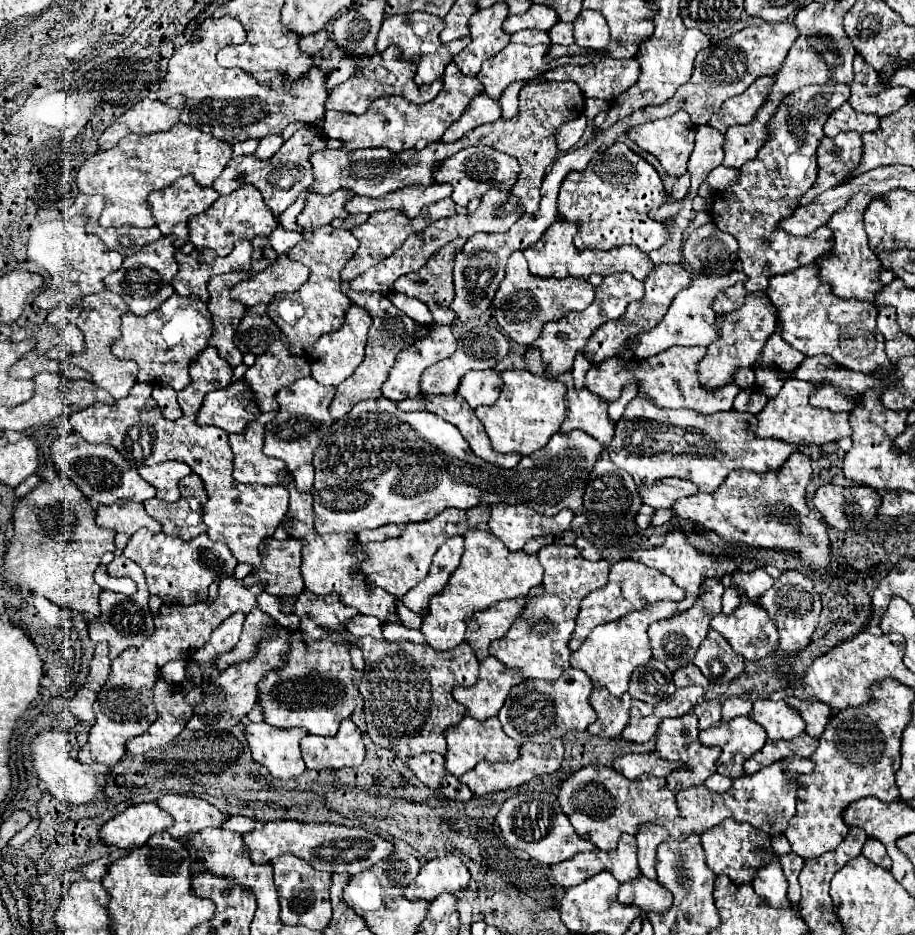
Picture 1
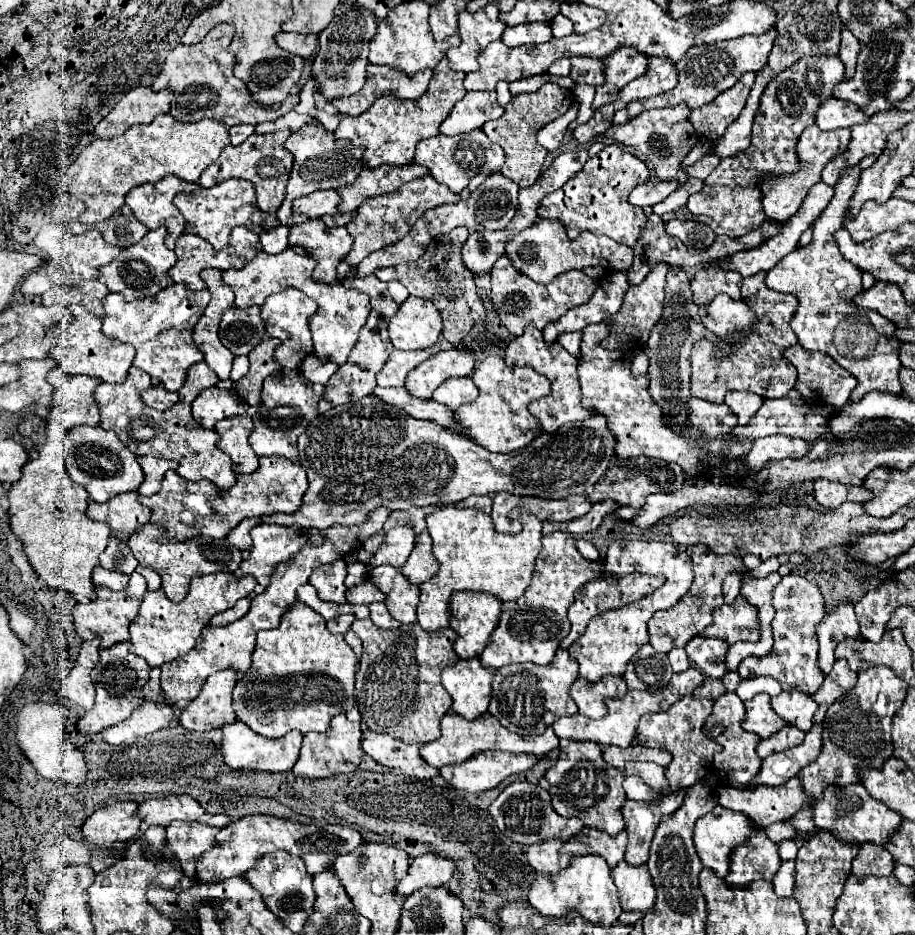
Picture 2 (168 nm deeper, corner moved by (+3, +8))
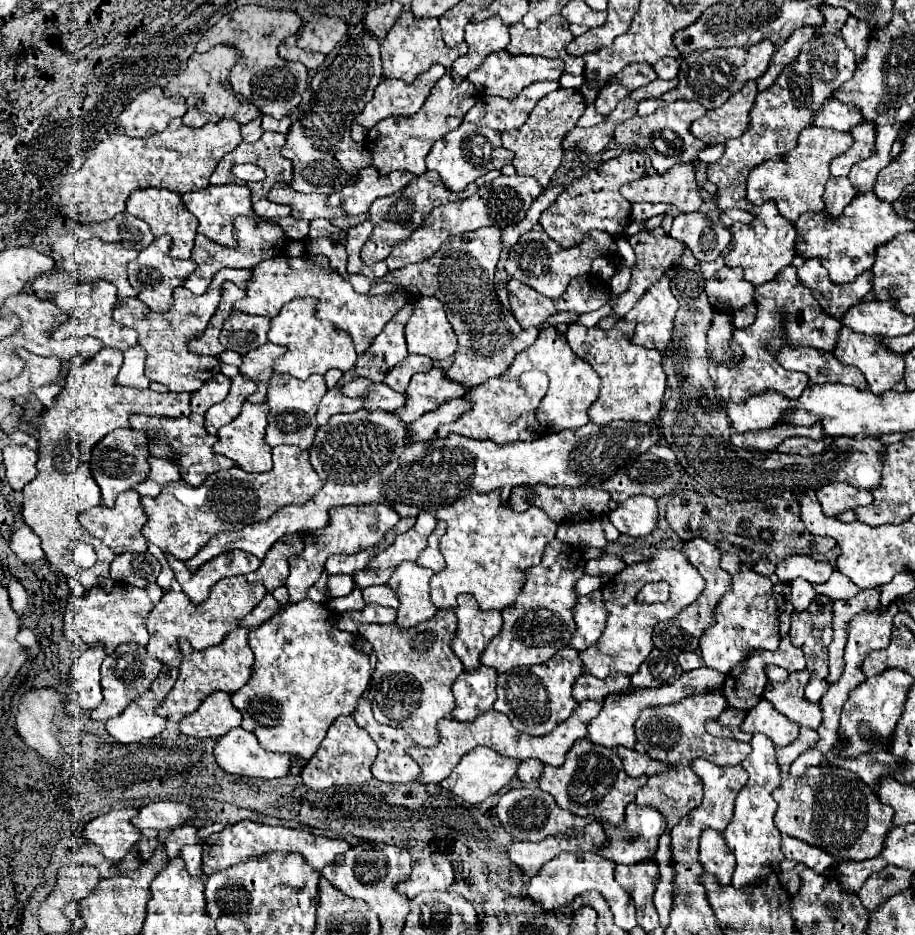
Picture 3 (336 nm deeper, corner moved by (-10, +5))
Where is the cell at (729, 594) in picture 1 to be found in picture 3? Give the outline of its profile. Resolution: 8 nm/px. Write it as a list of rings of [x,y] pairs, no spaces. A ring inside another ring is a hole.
[[[788,555],[782,563],[776,567],[776,575],[790,583],[798,577],[810,581],[810,583],[824,583],[832,575],[834,567],[826,561],[814,561],[810,555]]]

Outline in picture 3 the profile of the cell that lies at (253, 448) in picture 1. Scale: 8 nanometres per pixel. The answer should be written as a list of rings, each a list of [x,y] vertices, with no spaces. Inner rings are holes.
[[[244,403],[240,415],[224,425],[220,431],[218,431],[218,443],[214,445],[214,451],[218,455],[224,455],[228,459],[232,459],[236,463],[236,467],[240,467],[242,471],[248,471],[248,473],[262,473],[262,471],[270,471],[272,469],[272,455],[270,455],[270,447],[264,443],[264,431],[266,431],[266,415],[268,415],[268,407],[266,403],[260,403],[260,405],[252,405],[252,403]]]

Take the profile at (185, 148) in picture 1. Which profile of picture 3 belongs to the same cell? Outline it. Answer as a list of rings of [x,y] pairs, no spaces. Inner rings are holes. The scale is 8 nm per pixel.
[[[172,119],[168,129],[164,133],[156,133],[148,139],[132,139],[126,135],[108,135],[104,141],[100,141],[96,147],[92,147],[88,153],[82,153],[74,157],[58,185],[56,195],[60,195],[62,213],[70,219],[76,219],[78,223],[102,223],[112,219],[116,213],[122,213],[126,209],[126,199],[134,189],[168,189],[176,193],[186,191],[198,191],[210,185],[210,175],[216,169],[218,161],[234,151],[242,143],[240,125],[234,119],[224,119],[220,123],[206,123],[200,129],[190,129],[182,123],[182,119]]]

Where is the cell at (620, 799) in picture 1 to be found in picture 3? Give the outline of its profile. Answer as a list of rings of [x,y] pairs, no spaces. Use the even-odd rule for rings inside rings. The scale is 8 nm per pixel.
[[[580,739],[566,753],[566,761],[560,767],[544,765],[544,771],[538,779],[538,787],[550,793],[558,807],[572,811],[574,815],[594,815],[598,821],[610,821],[612,825],[620,825],[624,821],[624,809],[634,801],[636,791],[646,783],[646,777],[628,777],[616,749],[596,745],[588,739]]]

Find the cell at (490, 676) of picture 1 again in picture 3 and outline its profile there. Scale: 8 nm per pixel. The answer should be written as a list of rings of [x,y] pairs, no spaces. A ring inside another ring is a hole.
[[[480,665],[478,669],[464,671],[452,683],[456,707],[450,717],[456,721],[474,721],[480,713],[492,709],[496,701],[496,671]]]

